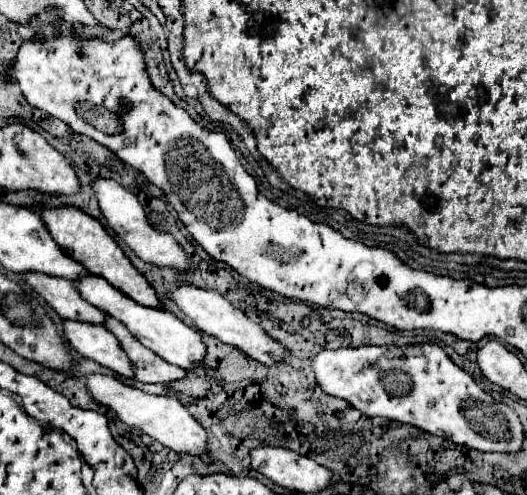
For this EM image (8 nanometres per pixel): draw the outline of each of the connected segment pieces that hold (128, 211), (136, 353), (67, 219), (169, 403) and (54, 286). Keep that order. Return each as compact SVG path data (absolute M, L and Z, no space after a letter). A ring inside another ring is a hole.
M95 179L91 183L91 189L95 191L95 197L99 201L99 209L103 213L103 217L107 219L107 225L117 233L117 237L121 237L123 245L127 245L139 259L153 263L153 265L169 265L175 269L189 269L191 263L187 259L187 255L183 253L183 249L175 243L175 239L169 233L163 231L155 231L145 217L145 211L141 207L141 203L137 201L137 197L127 191L125 187L121 187L117 181L113 179Z
M107 315L107 321L103 325L107 327L107 331L115 333L119 345L123 345L123 351L127 353L127 357L131 357L131 365L135 365L135 381L143 381L143 383L169 383L169 381L181 379L185 375L185 369L163 361L153 351L143 347L127 331L127 327L123 323L119 323L117 319Z
M63 205L63 207L39 207L39 209L33 209L33 211L37 211L41 221L43 221L43 225L47 225L47 231L51 233L53 241L71 259L79 261L91 275L99 275L99 277L107 279L107 283L115 285L119 291L123 291L127 297L135 299L141 305L161 307L155 291L149 287L145 277L137 273L137 269L131 265L131 261L121 251L121 247L107 235L107 231L103 229L103 225L97 219L89 217L87 213L83 213L81 209L71 207L71 205Z
M85 375L85 387L95 403L115 411L125 425L137 427L141 433L149 435L151 439L163 443L165 447L177 453L191 453L191 455L199 455L205 459L207 433L177 399L167 397L167 395L159 397L159 395L143 393L141 389L125 385L119 379L107 377L107 375Z
M23 273L21 277L63 319L75 319L75 321L87 321L87 323L103 323L105 313L101 309L89 305L85 299L81 299L79 293L73 289L71 281L61 279L61 277L47 277L43 273Z

